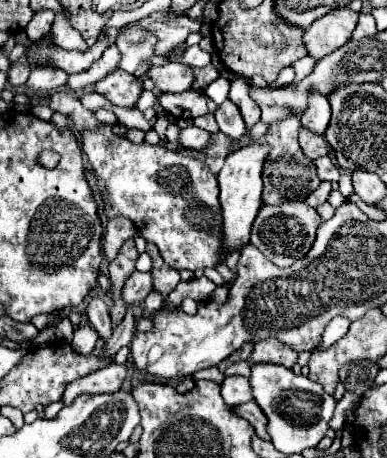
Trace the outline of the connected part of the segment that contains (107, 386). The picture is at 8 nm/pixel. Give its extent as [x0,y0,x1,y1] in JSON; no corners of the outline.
[63,363,127,405]

